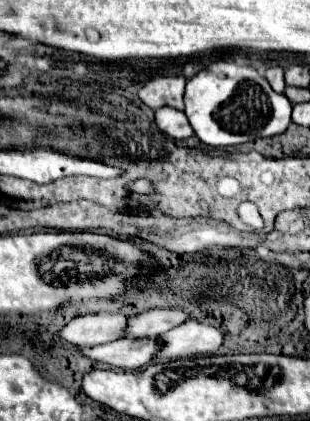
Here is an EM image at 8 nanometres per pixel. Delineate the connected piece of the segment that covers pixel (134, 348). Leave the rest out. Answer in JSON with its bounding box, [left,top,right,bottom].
[83,337,161,369]

